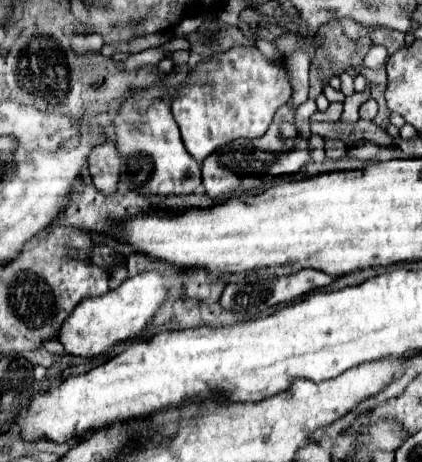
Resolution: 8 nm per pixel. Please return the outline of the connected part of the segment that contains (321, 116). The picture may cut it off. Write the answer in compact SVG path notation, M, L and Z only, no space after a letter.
M332 102L332 103L330 103L330 105L326 111L315 112L311 116L310 122L316 122L316 121L318 121L318 122L321 122L321 121L337 122L340 120L342 112L343 112L343 103Z

